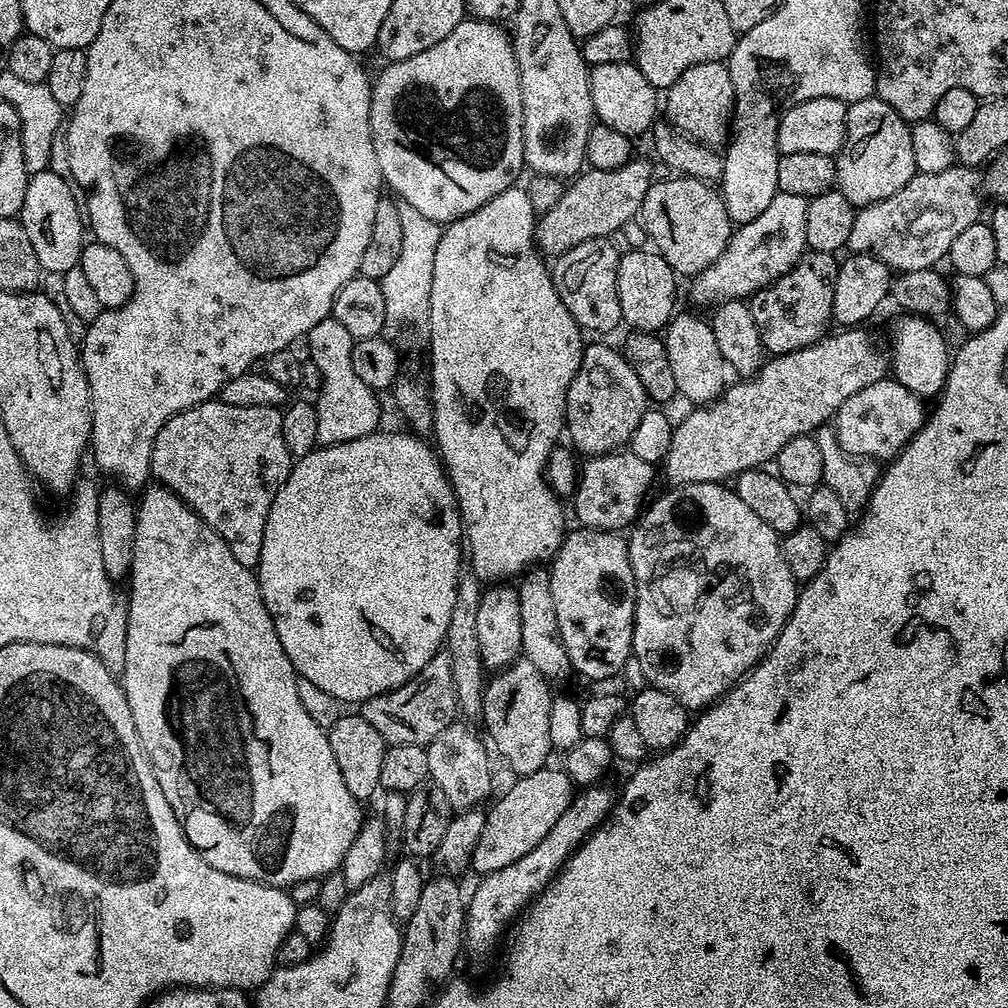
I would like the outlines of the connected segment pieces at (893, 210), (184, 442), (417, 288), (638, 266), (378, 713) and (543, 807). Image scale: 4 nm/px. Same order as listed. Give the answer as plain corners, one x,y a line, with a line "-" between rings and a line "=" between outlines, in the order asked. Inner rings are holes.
954,166
950,170
942,170
942,174
914,175
910,182
906,182
906,186
902,186
902,190
898,190
898,194
890,194
890,198
882,198
882,202
863,205
857,211
847,251
873,256
900,272
936,268
939,260
943,261
947,257
954,238
958,238
958,234
962,234
966,226
981,219
980,196
982,197
982,180
975,168
=
213,398
174,414
158,430
151,475
193,508
230,546
230,554
242,566
255,569
274,494
286,482
293,463
294,457
282,442
280,408
230,406
=
397,199
398,218
402,222
402,250
389,272
379,280
382,298
386,301
385,329
389,333
400,332
411,324
423,321
428,315
430,290
434,282
434,254
438,254
438,242
444,228
438,222
426,218
426,214
414,210
410,202
=
647,247
624,252
618,262
618,306
620,319
628,328
638,332
659,333
667,329
676,308
678,277
660,253
=
447,651
436,653
426,666
414,678
410,678
402,686
383,692
374,698
363,701
359,705
358,715
366,718
378,734
389,745
422,744
428,745
431,740
438,738
446,726
457,719
456,691
454,690
454,666
450,662
=
545,766
534,774
513,779
504,797
492,809
487,809
482,834
472,855
470,868
473,873
497,872
502,870
502,866
518,862
518,858
522,858
522,854
530,854
530,850
534,850
538,842
550,834
554,822
566,814
574,795
574,785
567,772
552,767

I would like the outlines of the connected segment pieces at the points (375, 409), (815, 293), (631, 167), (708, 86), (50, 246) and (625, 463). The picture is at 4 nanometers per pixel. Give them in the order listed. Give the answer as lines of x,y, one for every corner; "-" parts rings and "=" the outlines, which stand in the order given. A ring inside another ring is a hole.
334,319
323,320
314,326
306,337
310,363
318,370
320,375
320,387
315,397
316,413
318,414
318,438
320,444
341,444
350,442
354,438
368,436
377,431
380,424
380,400
377,393
354,371
354,365
350,359
352,353
353,338
342,326
342,322
=
808,250
782,278
751,296
754,322
758,322
764,347
772,356
802,350
829,335
834,324
834,286
839,269
840,260
833,253
=
633,158
614,170
589,167
581,171
565,187
564,194
562,198
558,198
554,210
546,210
537,219
537,249
545,257
555,258
566,250
574,250
574,246
582,246
582,242
611,237
611,232
618,231
623,224
628,224
631,220
635,221
642,206
642,198
646,198
646,190
650,190
654,182
653,161
649,160
=
706,62
698,66
690,66
690,70
683,72
666,89
666,96
668,96
669,116
667,119
685,136
690,136
698,143
715,149
719,149
729,139
736,95
727,63
=
52,171
33,172
29,175
26,198
22,202
18,219
34,246
41,269
45,273
63,274
79,265
80,252
86,243
86,224
82,219
81,205
80,208
76,205
76,196
72,193
73,185
63,175
60,177
=
631,450
605,452
602,456
585,459
580,469
580,484
576,488
574,497
579,523
585,528
599,528
602,532
614,533
624,530
620,528
626,527
625,529
627,529
629,526
635,525
649,499
648,491
651,490
656,476
658,480
658,472
654,465
650,462
642,462
642,458
638,458
638,454
634,454

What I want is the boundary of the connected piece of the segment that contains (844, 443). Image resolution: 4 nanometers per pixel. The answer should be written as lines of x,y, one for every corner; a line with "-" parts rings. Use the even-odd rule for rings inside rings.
885,378
858,390
858,394
850,394
846,402
836,411
834,417
834,431
842,450
848,455
857,458
871,458
877,462
891,462
900,455
903,448
919,434
920,427
926,419
925,401
916,396
906,386
902,385
895,378

